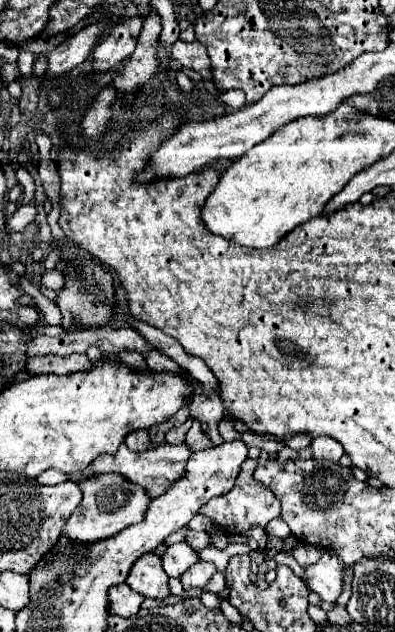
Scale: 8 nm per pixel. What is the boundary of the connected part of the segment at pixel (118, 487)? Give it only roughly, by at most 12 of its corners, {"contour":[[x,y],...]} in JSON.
{"contour":[[117,473],[89,477],[61,535],[95,543],[141,523],[151,503]]}

